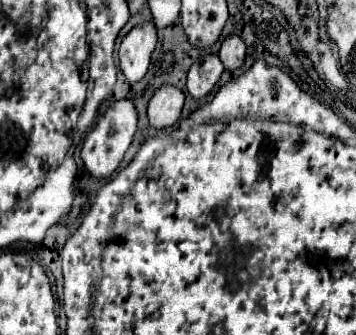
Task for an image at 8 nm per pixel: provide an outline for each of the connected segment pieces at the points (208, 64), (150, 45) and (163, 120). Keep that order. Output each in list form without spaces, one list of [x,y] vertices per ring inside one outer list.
[[[204,53],[200,55],[188,71],[188,91],[194,99],[204,99],[216,87],[224,65],[218,55]]]
[[[142,21],[138,23],[120,43],[118,57],[120,57],[120,69],[126,75],[130,83],[138,83],[150,65],[152,51],[156,47],[156,25],[154,21]]]
[[[162,85],[156,89],[148,103],[148,119],[156,129],[164,129],[174,125],[180,119],[180,111],[184,105],[182,89],[174,85]]]

